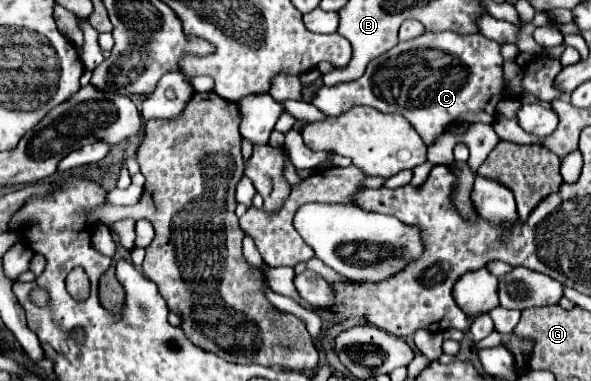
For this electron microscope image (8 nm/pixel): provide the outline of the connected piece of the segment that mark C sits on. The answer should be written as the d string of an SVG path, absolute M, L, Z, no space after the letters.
M425 31L417 39L401 41L385 55L373 59L365 73L347 83L339 83L333 87L321 87L315 93L315 99L311 101L321 113L325 115L341 115L349 107L355 105L369 105L381 113L399 113L403 115L415 131L421 135L421 139L431 145L449 123L493 123L493 111L497 111L497 103L509 95L509 89L503 83L503 59L501 59L501 45L489 39L481 39L481 35L457 35L453 31L439 31L431 33Z

